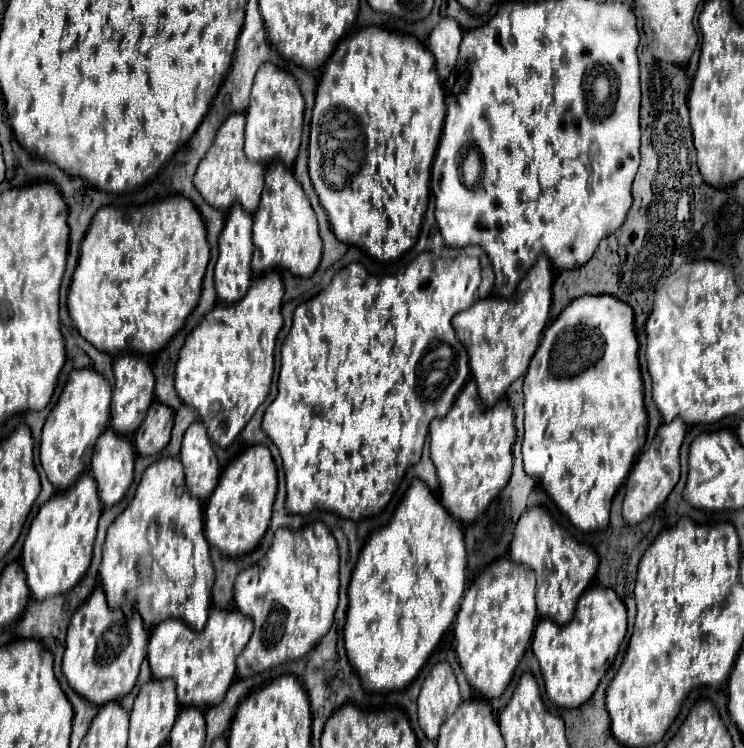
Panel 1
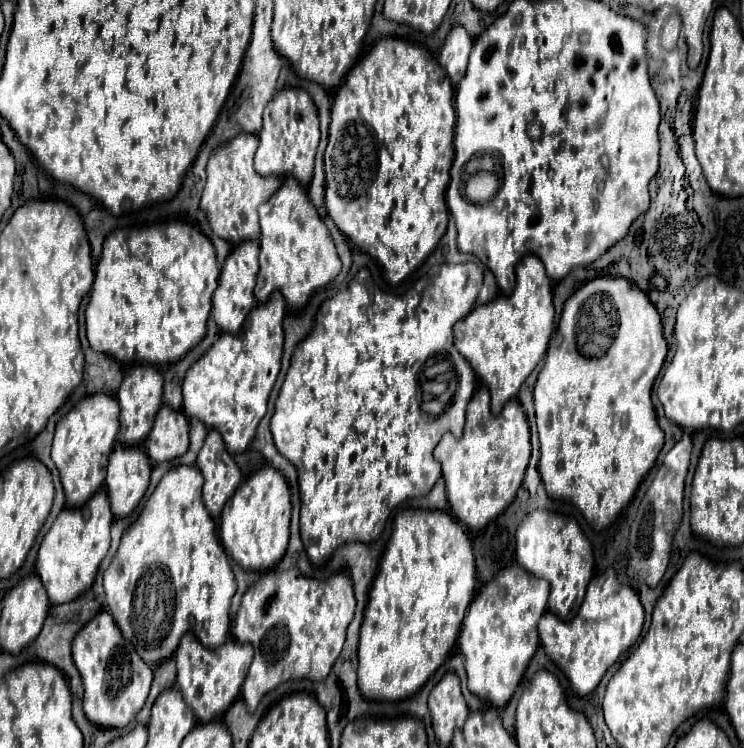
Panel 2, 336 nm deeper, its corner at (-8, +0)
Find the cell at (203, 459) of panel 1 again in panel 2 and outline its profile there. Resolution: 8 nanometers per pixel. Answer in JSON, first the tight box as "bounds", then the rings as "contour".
{"bounds":[197,430,243,518],"contour":[[[211,430],[197,458],[197,468],[201,470],[203,482],[203,504],[213,518],[219,518],[223,504],[233,496],[235,488],[241,484],[243,474],[225,450],[219,432]]]}

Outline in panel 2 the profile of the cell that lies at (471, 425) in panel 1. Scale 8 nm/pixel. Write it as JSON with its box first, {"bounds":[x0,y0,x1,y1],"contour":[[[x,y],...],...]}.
{"bounds":[435,386,531,530],"contour":[[[479,386],[467,406],[467,424],[465,424],[463,436],[459,440],[451,434],[443,436],[443,440],[435,448],[435,456],[437,456],[437,460],[441,460],[441,466],[443,466],[447,500],[449,500],[453,516],[469,528],[475,528],[475,530],[485,528],[487,522],[497,518],[513,502],[513,498],[525,478],[527,464],[529,464],[531,432],[529,432],[529,422],[527,422],[527,416],[523,412],[519,400],[509,400],[503,406],[503,410],[497,416],[493,416],[489,410],[489,390],[487,390],[487,386]]]}

